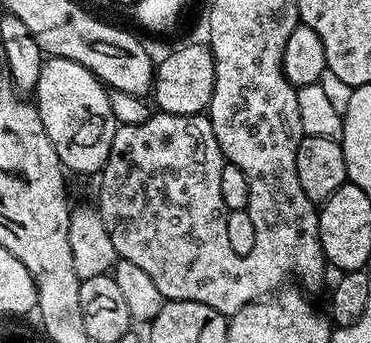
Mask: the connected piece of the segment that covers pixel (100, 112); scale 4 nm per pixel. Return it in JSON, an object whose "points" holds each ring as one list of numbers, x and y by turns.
{"points":[[47,57,40,72,36,105,44,132,48,132,63,167,78,174,97,175,108,160,116,129,107,87,88,68,72,60]]}

